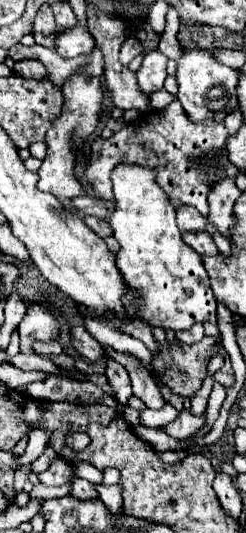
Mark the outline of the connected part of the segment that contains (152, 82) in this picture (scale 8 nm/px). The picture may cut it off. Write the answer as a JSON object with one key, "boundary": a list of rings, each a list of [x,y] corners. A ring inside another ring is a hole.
{"boundary":[[[158,49],[150,51],[144,57],[142,67],[136,71],[138,87],[144,95],[152,95],[162,89],[164,79],[166,79],[166,61],[168,61],[168,57],[164,53],[160,53]]]}

